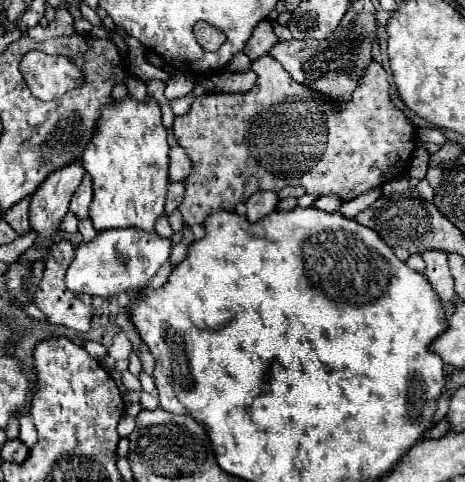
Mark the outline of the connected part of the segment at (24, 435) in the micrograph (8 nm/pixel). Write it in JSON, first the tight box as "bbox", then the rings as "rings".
{"bbox":[19,415,37,447],"rings":[[[21,415],[21,433],[19,433],[19,439],[27,447],[33,447],[35,441],[37,441],[37,431],[35,431],[35,425],[33,425],[29,415]]]}

